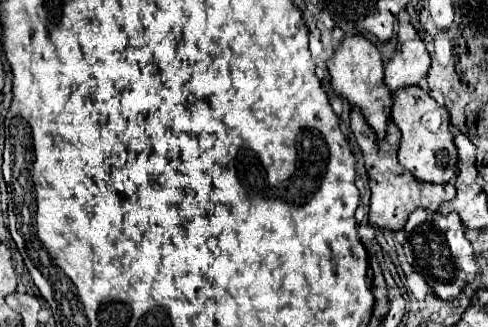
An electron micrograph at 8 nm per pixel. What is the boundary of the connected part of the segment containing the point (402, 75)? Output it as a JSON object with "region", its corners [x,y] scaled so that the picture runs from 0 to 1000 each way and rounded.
{"region":[[[822,73],[814,92],[814,153],[789,202],[789,257],[801,281],[859,257],[875,226],[879,159],[842,73]]]}

